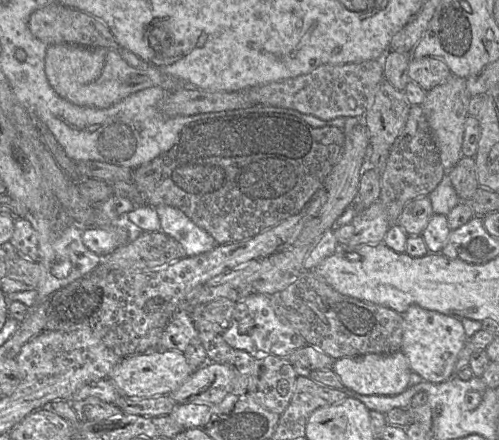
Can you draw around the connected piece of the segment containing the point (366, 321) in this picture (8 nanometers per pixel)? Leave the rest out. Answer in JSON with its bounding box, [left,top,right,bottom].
[270,271,403,359]

